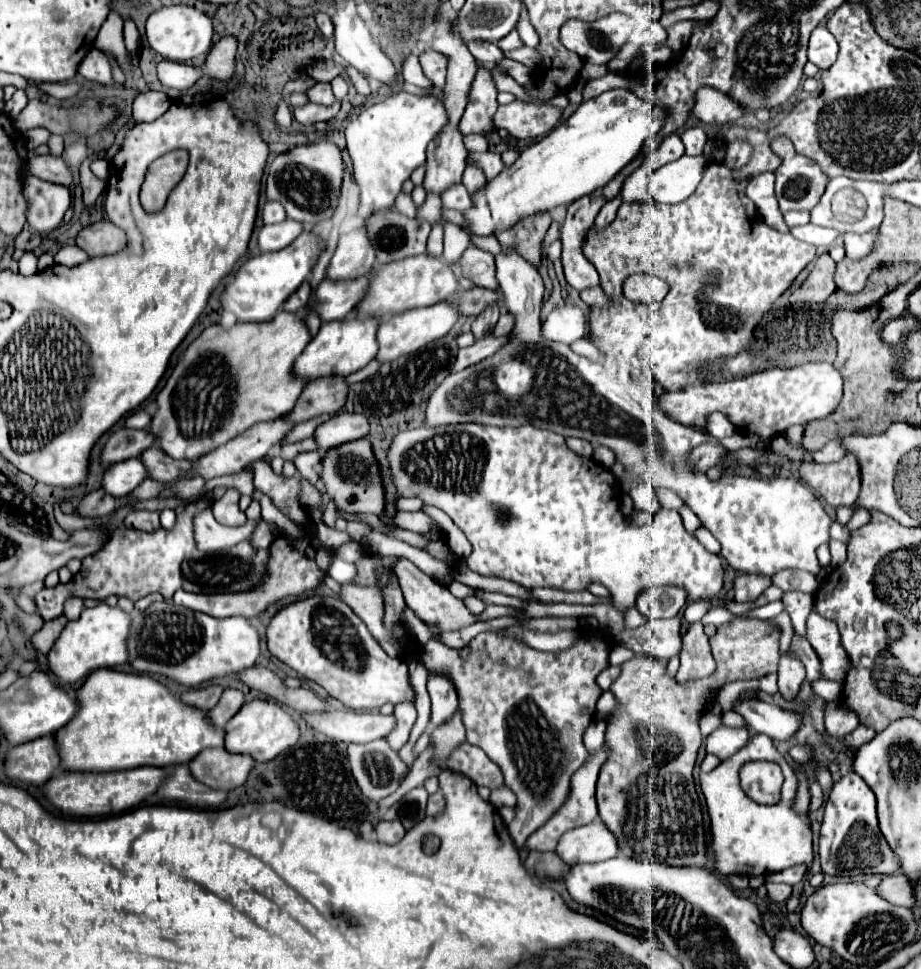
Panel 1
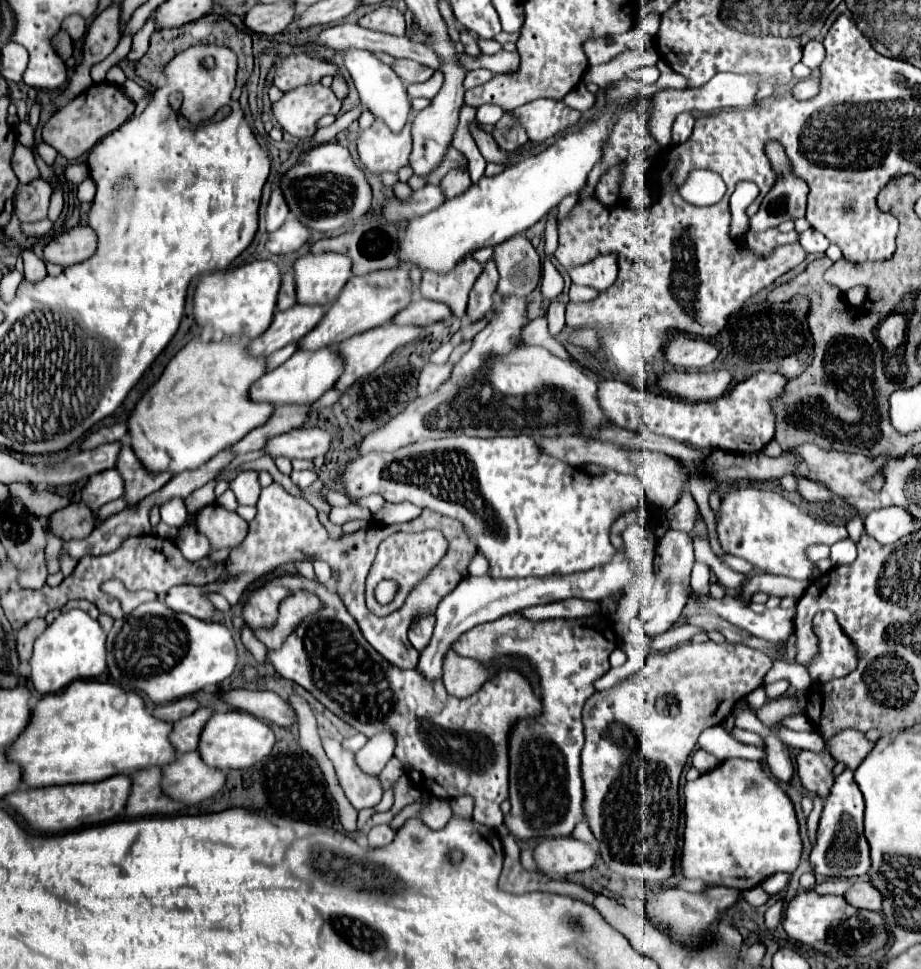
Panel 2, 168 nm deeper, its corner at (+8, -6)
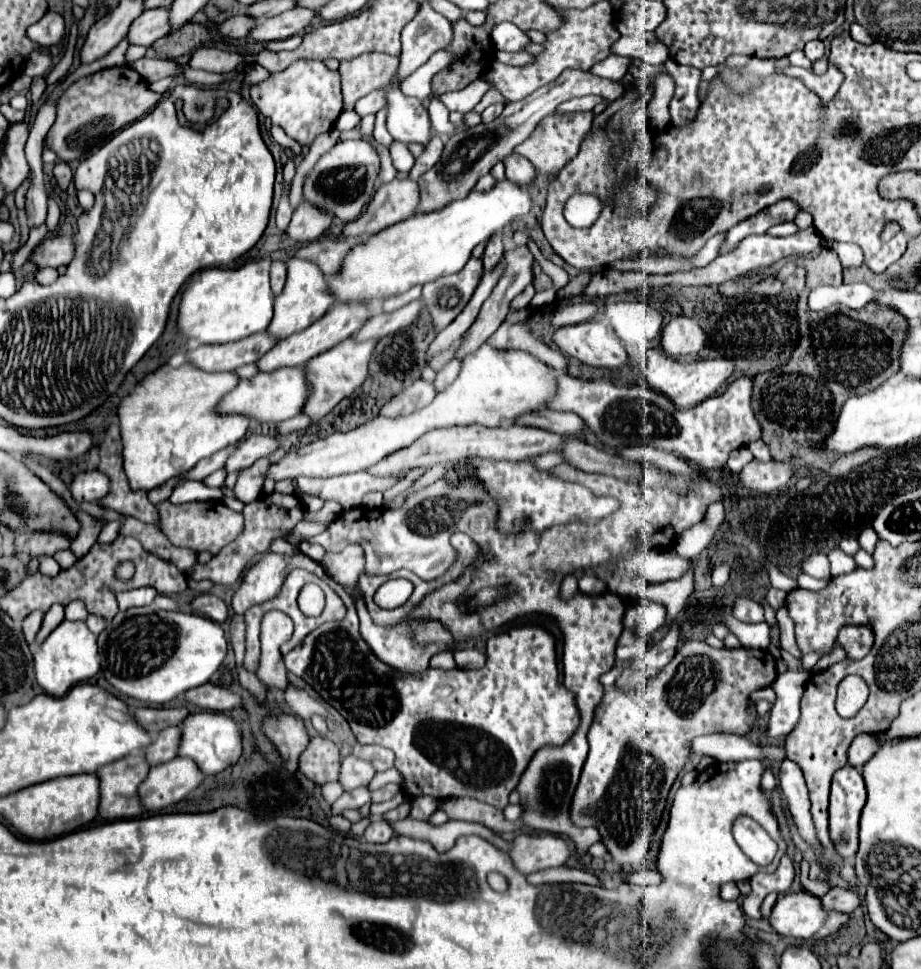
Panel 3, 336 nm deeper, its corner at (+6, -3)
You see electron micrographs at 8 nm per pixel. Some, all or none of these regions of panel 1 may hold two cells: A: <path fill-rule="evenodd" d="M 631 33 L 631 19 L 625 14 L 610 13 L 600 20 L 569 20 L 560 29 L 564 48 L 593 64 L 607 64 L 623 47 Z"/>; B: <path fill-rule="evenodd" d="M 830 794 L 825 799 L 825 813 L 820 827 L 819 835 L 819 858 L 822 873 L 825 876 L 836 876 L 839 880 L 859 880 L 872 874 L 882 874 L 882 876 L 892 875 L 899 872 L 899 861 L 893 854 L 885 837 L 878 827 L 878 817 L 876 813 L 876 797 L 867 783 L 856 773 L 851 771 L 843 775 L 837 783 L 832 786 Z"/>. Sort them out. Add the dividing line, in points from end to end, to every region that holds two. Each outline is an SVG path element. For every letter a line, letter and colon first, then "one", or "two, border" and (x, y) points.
A: one
B: one

